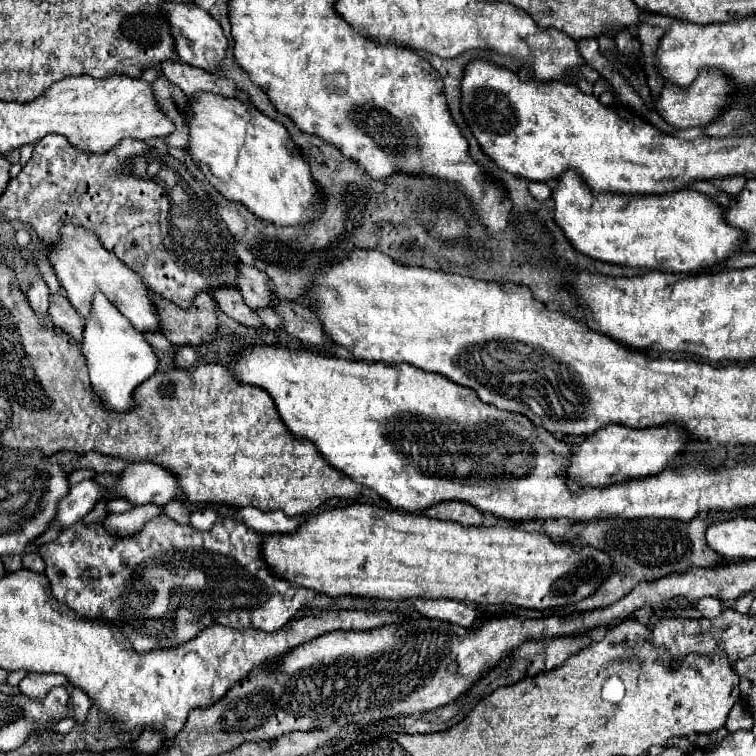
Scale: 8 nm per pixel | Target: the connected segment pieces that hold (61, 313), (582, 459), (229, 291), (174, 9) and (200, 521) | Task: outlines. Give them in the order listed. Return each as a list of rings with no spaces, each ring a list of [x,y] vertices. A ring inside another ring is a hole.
[[[50,294],[50,308],[48,308],[54,326],[70,334],[76,342],[82,342],[82,330],[84,330],[84,320],[78,316],[78,312],[72,308],[66,296],[62,294]]]
[[[610,424],[594,432],[592,436],[588,436],[578,446],[578,450],[572,454],[570,464],[566,468],[566,480],[570,484],[570,490],[576,492],[582,486],[604,488],[604,486],[620,484],[626,480],[646,478],[646,476],[662,472],[672,458],[680,456],[688,440],[690,438],[678,426],[670,426],[670,424],[644,428],[644,430]]]
[[[222,288],[222,292],[212,292],[212,298],[214,302],[218,304],[218,308],[228,314],[230,318],[238,320],[240,324],[246,324],[246,326],[262,326],[262,322],[258,320],[258,316],[254,314],[254,310],[250,310],[240,292],[234,290],[234,288]]]
[[[166,2],[166,4],[162,4],[162,12],[166,12],[166,22],[170,24],[170,34],[174,36],[174,46],[176,46],[178,58],[196,68],[214,70],[220,64],[220,60],[224,58],[226,48],[228,48],[228,40],[220,28],[220,24],[198,4]]]
[[[200,508],[200,510],[190,514],[190,522],[188,524],[192,528],[200,528],[202,532],[206,532],[206,530],[210,530],[216,524],[216,520],[218,520],[216,508]]]

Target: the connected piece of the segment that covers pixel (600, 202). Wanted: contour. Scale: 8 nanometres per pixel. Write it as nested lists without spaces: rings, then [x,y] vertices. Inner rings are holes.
[[[566,172],[562,174],[562,180],[554,182],[552,200],[554,220],[562,228],[570,244],[578,252],[608,264],[688,274],[712,264],[720,264],[734,252],[742,252],[742,236],[738,236],[740,230],[722,220],[724,214],[716,202],[712,202],[706,194],[690,188],[674,192],[674,196],[598,196],[598,192],[590,192],[590,188],[586,188],[586,184],[578,180],[576,172]]]

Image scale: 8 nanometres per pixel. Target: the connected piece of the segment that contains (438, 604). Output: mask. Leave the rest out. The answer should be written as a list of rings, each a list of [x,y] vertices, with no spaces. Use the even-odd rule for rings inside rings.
[[[414,600],[412,608],[420,612],[422,616],[428,618],[438,618],[446,620],[452,624],[460,624],[464,628],[470,628],[472,624],[478,622],[478,612],[470,608],[464,602],[454,602],[454,600]]]

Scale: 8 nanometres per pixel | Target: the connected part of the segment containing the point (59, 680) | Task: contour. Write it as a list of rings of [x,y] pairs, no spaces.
[[[28,674],[22,682],[20,682],[20,690],[22,694],[34,698],[34,700],[42,700],[50,688],[54,686],[66,686],[66,676],[58,676],[58,674]]]

